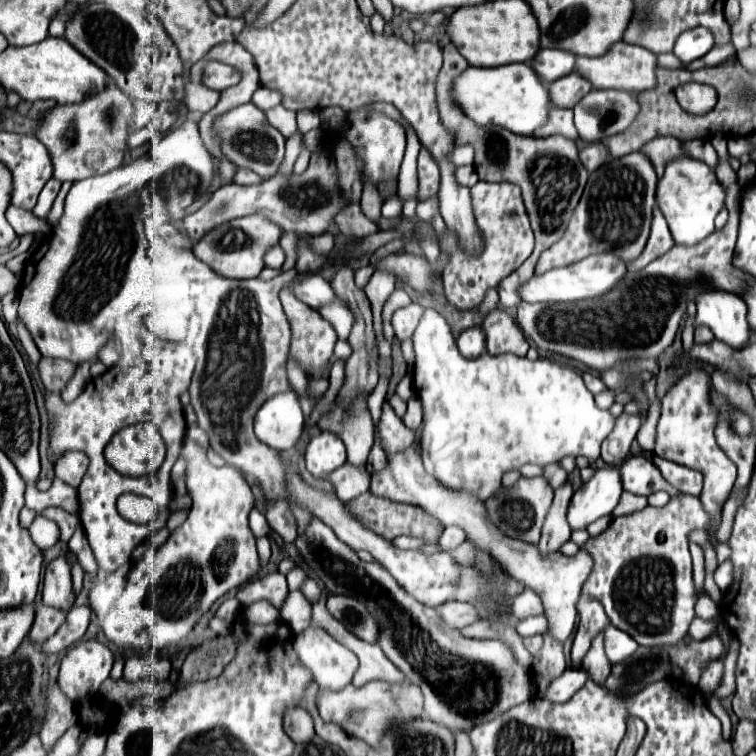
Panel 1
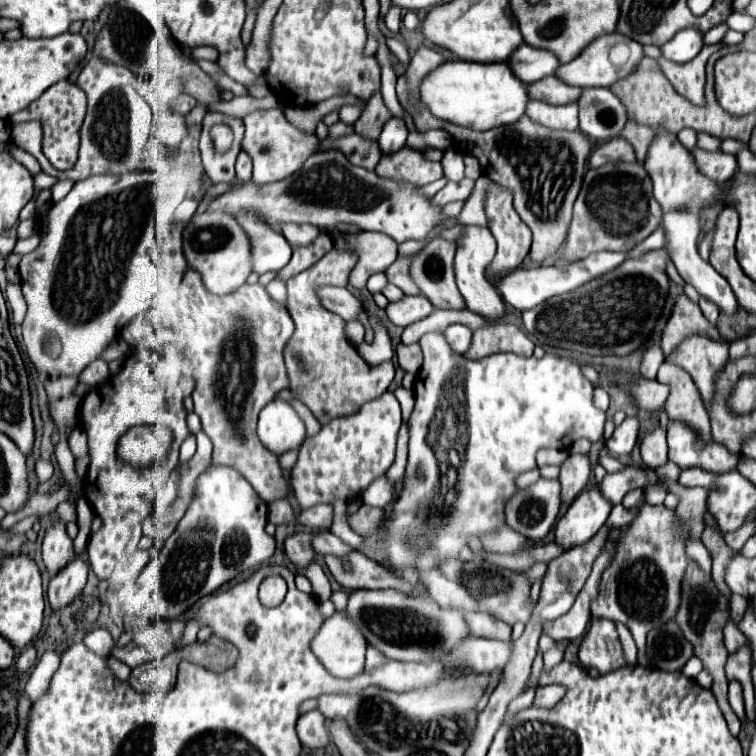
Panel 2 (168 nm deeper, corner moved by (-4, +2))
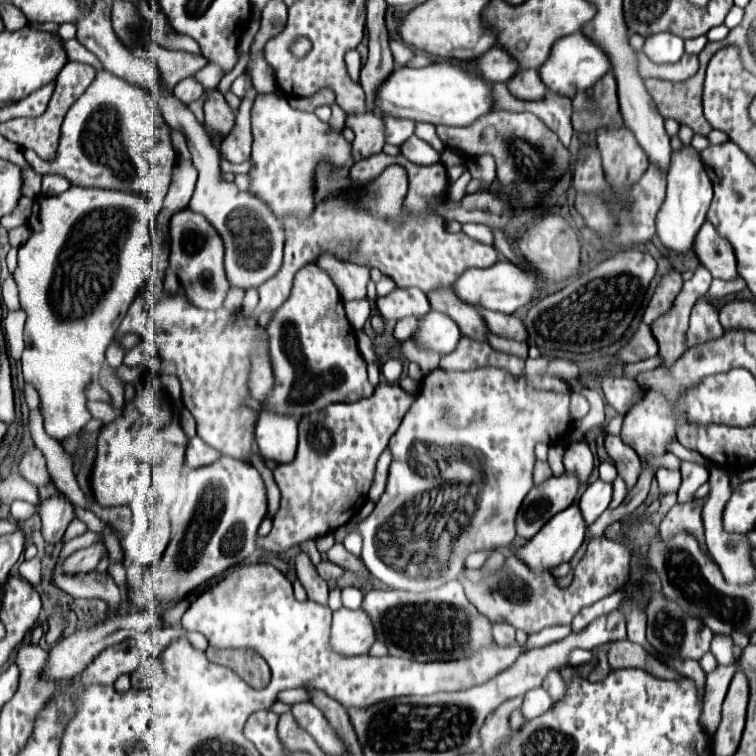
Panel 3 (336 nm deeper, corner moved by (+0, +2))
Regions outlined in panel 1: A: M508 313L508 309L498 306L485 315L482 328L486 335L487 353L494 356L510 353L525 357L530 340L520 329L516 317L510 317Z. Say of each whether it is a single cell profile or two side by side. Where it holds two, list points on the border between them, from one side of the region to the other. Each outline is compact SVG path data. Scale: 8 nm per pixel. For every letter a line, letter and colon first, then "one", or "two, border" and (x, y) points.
A: one

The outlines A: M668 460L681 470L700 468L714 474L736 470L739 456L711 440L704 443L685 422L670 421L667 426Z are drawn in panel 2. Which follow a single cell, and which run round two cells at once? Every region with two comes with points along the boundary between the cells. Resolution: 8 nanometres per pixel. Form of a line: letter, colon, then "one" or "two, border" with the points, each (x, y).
A: one

